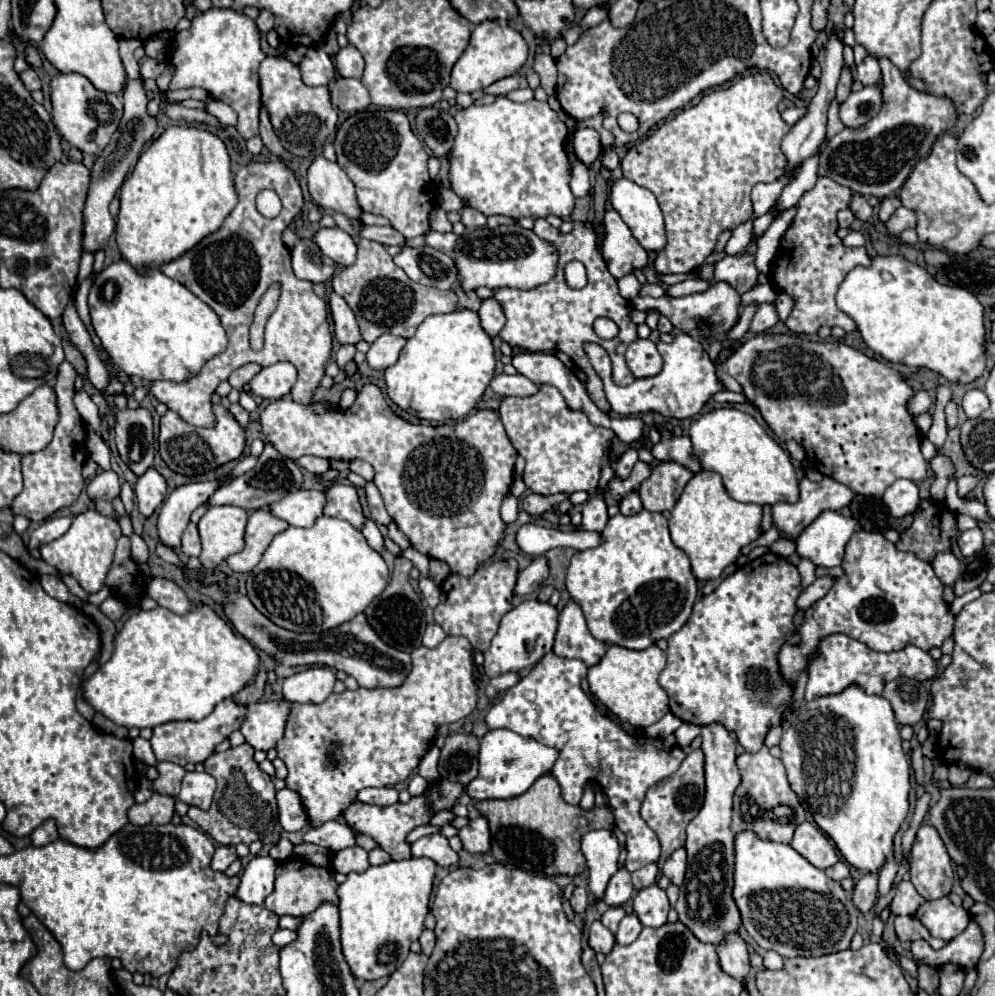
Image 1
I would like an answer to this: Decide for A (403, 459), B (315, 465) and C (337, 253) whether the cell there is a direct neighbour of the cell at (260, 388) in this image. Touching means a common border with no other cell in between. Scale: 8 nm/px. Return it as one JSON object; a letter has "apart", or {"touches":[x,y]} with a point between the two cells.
{"A":{"touches":[280,397]},"B":"apart","C":"apart"}

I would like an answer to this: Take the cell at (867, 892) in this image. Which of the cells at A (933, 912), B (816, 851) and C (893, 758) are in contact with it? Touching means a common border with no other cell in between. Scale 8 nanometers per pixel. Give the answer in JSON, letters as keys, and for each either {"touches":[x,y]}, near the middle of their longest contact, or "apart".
{"A":"apart","B":"apart","C":{"touches":[869,871]}}

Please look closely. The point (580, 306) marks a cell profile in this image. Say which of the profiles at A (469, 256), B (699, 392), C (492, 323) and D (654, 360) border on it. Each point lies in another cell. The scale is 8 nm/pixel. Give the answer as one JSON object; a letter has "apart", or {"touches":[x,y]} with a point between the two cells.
{"A":{"touches":[555,270]},"B":{"touches":[598,373]},"C":{"touches":[503,313]},"D":{"touches":[629,368]}}

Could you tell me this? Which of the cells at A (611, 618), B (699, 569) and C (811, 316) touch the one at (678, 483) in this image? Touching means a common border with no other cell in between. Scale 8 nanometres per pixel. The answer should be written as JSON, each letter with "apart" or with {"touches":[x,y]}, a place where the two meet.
{"A":{"touches":[652,511]},"B":{"touches":[681,492]},"C":"apart"}

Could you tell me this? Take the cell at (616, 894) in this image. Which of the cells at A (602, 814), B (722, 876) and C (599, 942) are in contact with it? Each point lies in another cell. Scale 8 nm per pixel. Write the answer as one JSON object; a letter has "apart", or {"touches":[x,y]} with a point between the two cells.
{"A":"apart","B":"apart","C":"apart"}

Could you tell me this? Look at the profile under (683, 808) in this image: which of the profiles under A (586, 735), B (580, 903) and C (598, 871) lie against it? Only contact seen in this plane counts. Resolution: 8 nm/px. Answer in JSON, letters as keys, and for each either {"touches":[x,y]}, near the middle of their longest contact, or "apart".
{"A":{"touches":[643,800]},"B":"apart","C":"apart"}

